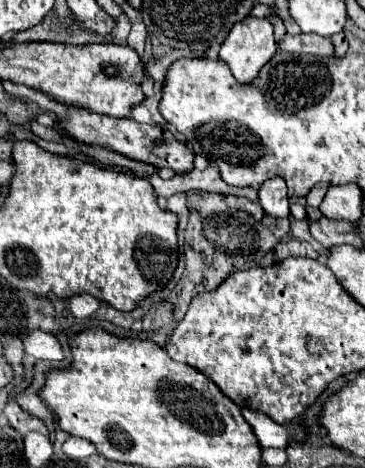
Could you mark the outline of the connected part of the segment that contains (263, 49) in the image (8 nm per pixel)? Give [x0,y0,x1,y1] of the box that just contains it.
[219,17,277,83]

